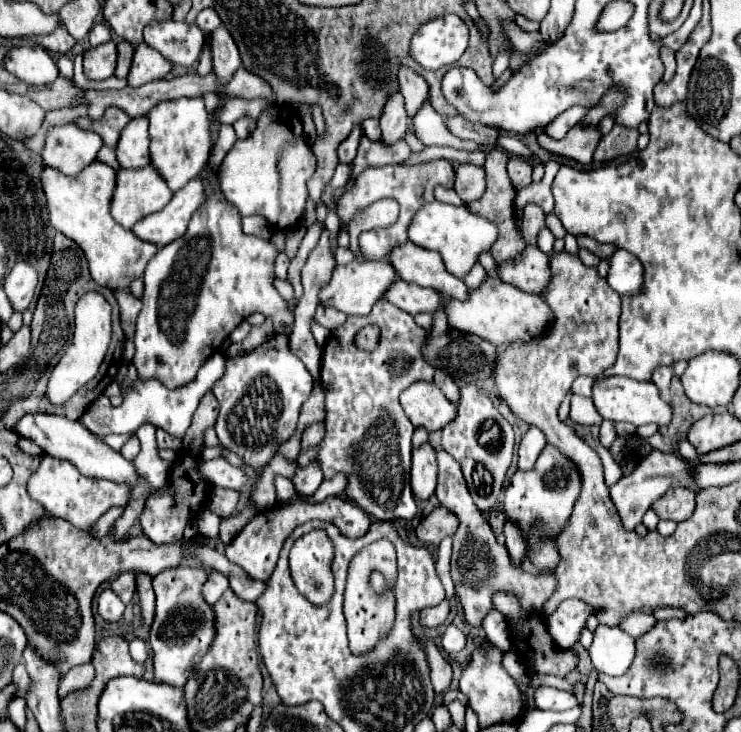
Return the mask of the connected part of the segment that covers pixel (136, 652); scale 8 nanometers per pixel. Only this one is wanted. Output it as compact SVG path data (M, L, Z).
M140 640L130 642L130 656L132 656L132 660L134 660L134 662L144 664L144 662L148 660L148 652L150 652L148 644L144 644L144 642L140 642Z

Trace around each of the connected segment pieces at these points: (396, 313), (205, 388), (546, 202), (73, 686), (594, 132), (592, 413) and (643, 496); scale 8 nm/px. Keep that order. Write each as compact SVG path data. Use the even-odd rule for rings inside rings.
M382 300L368 316L348 316L348 320L332 332L324 348L320 382L326 392L326 432L318 446L302 450L298 468L316 462L322 468L324 480L344 474L348 478L344 488L346 498L376 520L412 520L418 512L410 488L414 426L410 426L398 396L410 384L434 378L434 366L422 354L426 340L428 332L420 328L410 314ZM368 324L380 328L378 346L372 352L354 344L356 332Z
M214 352L204 364L202 368L198 370L196 378L192 382L188 382L186 386L180 386L180 388L166 388L162 386L162 382L158 380L150 380L150 382L134 382L134 388L130 394L124 396L124 402L114 408L108 398L102 394L100 398L96 398L88 408L86 408L86 414L82 414L80 422L96 436L106 436L106 434L134 434L138 430L138 426L142 426L142 422L152 422L156 428L162 428L166 430L168 434L172 436L178 436L182 438L186 434L186 430L190 428L190 422L192 422L192 414L194 410L198 408L198 402L200 398L212 390L214 382L218 382L226 372L226 356L222 352Z
M548 160L548 162L542 162L542 166L546 170L544 178L540 182L532 182L516 193L514 198L516 208L524 208L530 202L538 202L544 212L554 210L554 200L552 200L552 194L550 194L550 186L552 186L552 180L554 180L560 164L556 160Z
M92 662L74 666L74 668L68 670L66 676L62 678L60 688L58 688L58 694L60 694L60 696L66 696L66 694L70 694L70 692L74 692L74 690L78 690L78 688L84 688L92 678L94 678L94 666L92 666Z
M574 126L564 140L552 140L546 134L538 136L538 142L542 148L546 148L548 152L572 158L580 164L590 164L592 162L592 154L600 142L600 132L598 128L580 128Z
M572 396L570 418L572 418L574 423L584 426L601 425L603 418L592 404L594 402L586 400L584 396Z
M652 450L650 456L646 460L642 460L638 464L638 468L634 468L630 474L622 476L614 486L610 486L610 496L612 502L616 504L622 524L626 526L626 530L634 530L640 522L644 512L652 506L652 502L656 502L666 490L670 488L696 488L696 480L694 480L694 462L682 460L676 454L664 454L658 450Z

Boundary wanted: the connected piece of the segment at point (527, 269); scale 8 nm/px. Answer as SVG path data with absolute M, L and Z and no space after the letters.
M526 246L522 258L516 262L504 262L498 266L500 278L524 292L530 294L544 294L550 280L550 254L538 250L538 246Z

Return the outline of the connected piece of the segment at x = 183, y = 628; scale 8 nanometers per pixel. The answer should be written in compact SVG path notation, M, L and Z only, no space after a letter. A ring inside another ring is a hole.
M176 566L162 570L152 578L156 592L156 616L150 628L150 646L154 652L154 678L170 686L184 686L194 658L204 646L204 654L210 650L216 638L216 616L212 606L202 596L202 586L208 580L206 568Z

